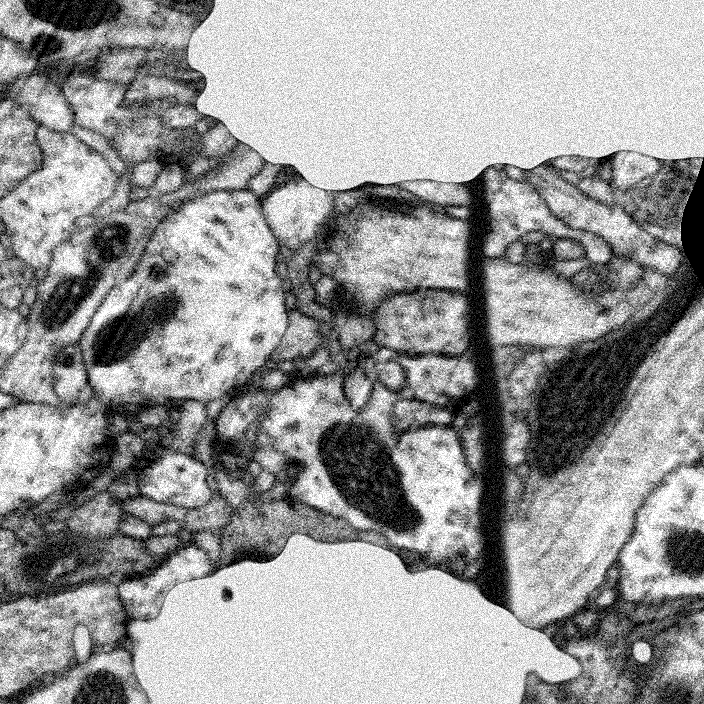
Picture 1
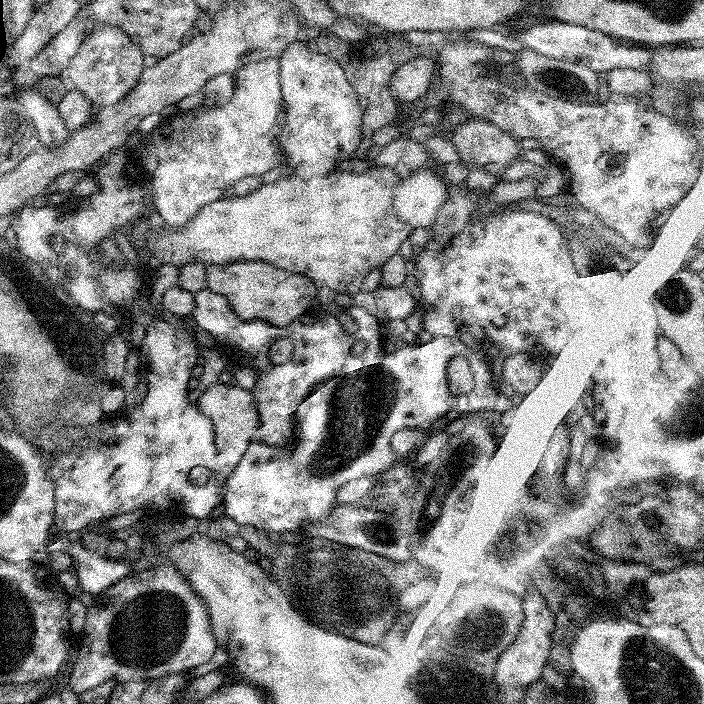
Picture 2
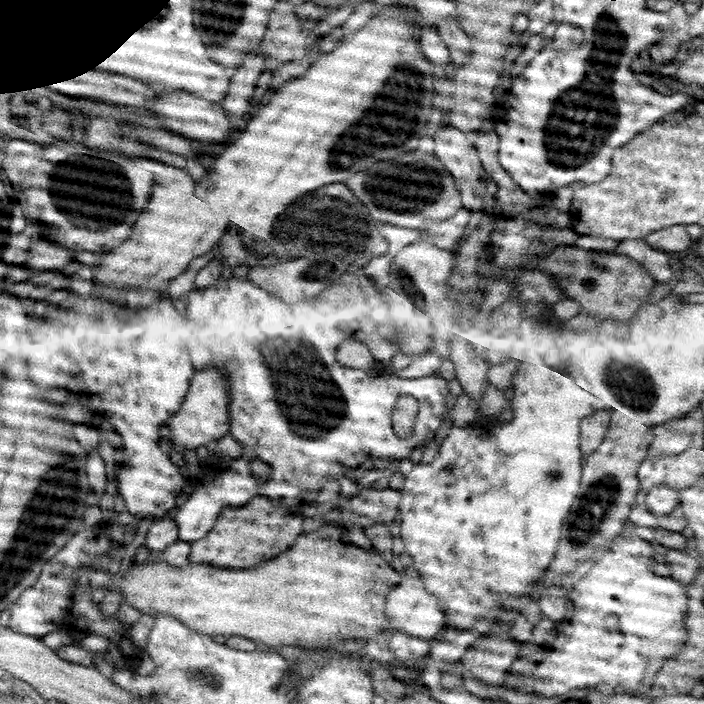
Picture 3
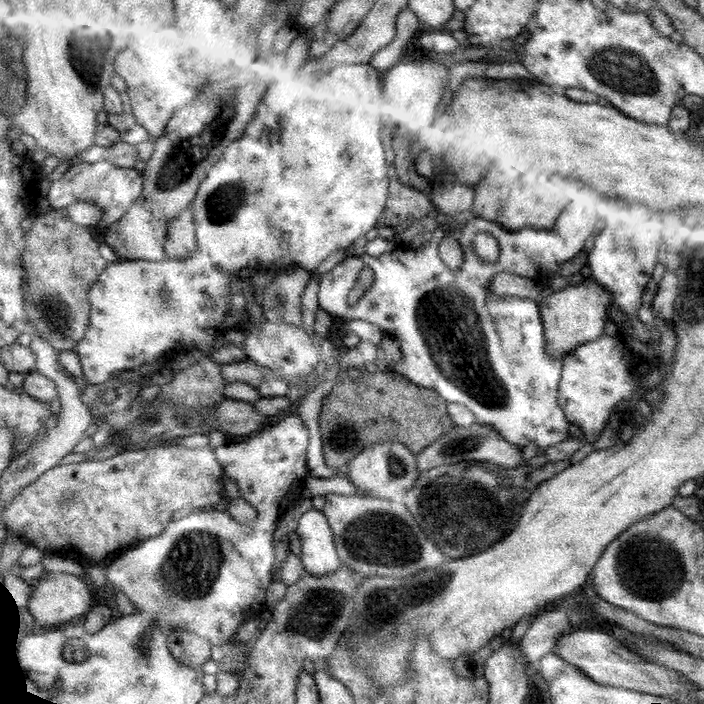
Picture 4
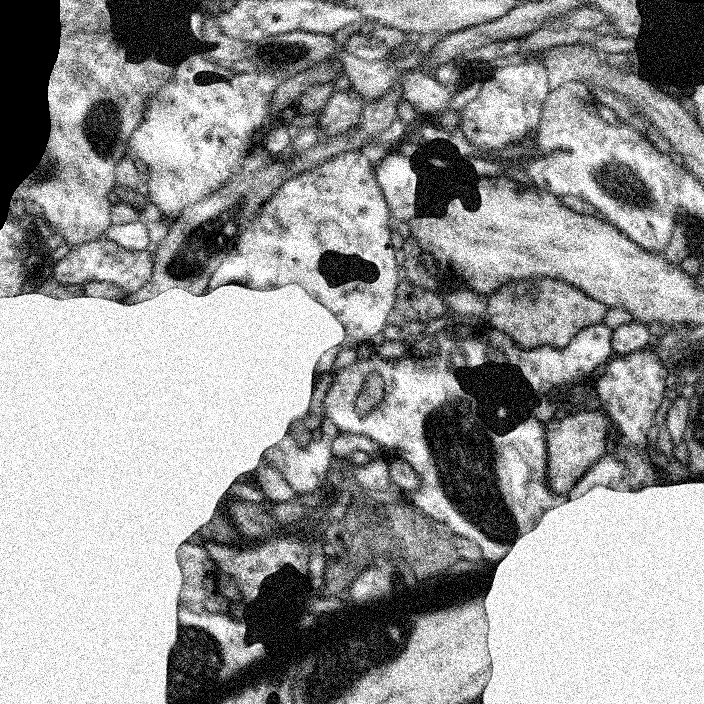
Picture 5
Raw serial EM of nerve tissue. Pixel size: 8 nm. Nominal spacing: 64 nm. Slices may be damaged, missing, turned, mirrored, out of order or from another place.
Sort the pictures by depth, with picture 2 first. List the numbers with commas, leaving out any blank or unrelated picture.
2, 3, 5, 4, 1

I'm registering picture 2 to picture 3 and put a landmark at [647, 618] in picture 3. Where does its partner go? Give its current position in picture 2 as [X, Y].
[652, 166]

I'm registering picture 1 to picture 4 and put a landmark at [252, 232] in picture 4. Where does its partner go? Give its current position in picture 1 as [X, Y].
[143, 370]

